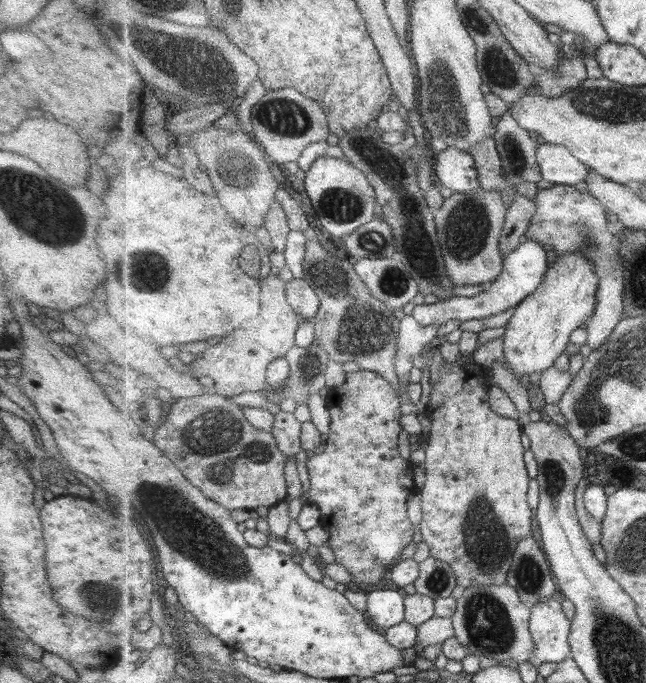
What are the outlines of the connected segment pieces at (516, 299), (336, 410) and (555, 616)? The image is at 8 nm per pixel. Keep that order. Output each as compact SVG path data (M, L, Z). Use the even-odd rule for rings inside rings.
M524 239L517 249L504 256L504 267L498 279L489 284L481 293L468 297L453 296L443 301L438 300L433 304L423 303L415 306L412 314L421 326L428 327L445 324L447 320L459 319L461 322L467 322L467 320L481 320L507 312L509 308L515 309L539 289L549 268L549 252L545 249L545 245L539 241Z
M360 369L357 372L349 373L347 376L346 384L341 387L333 387L329 389L327 395L327 403L329 404L329 413L332 417L331 431L326 442L326 447L322 453L314 457L309 457L307 461L307 469L310 479L310 491L309 491L309 503L316 505L321 510L321 526L325 527L331 535L329 540L329 546L335 551L335 562L343 564L351 571L353 575L353 582L357 582L360 586L366 584L375 584L376 582L383 582L386 578L391 576L391 571L399 562L399 556L403 554L402 550L405 550L409 544L413 543L415 539L415 531L417 526L413 524L413 521L408 516L408 501L414 495L413 488L415 488L415 482L413 482L413 467L411 462L407 462L407 459L399 456L399 434L401 434L401 404L403 400L399 400L395 388L389 384L384 377L381 377L379 373L370 372L364 369Z
M555 596L533 605L530 630L536 642L531 664L560 663L572 656L570 632L572 620L567 620L561 601Z

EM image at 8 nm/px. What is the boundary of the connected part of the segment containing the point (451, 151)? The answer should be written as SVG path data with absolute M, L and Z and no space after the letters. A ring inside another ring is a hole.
M448 146L447 150L443 150L436 155L434 159L434 176L435 181L439 185L448 187L454 193L463 193L476 191L481 187L480 173L476 168L476 160L472 156L471 151L461 150L461 148L455 148Z

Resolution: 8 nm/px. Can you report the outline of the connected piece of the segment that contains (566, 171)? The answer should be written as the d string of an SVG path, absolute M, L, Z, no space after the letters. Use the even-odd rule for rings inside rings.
M542 143L538 145L537 157L543 179L555 185L581 186L591 172L563 145Z

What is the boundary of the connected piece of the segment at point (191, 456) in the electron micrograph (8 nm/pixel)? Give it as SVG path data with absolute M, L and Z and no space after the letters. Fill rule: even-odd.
M218 393L185 398L183 410L185 410L183 416L181 410L177 416L177 408L173 406L163 426L155 429L150 436L205 496L219 505L224 505L229 511L239 509L255 511L259 507L273 508L286 501L288 496L286 464L289 457L278 447L278 442L272 433L254 428L247 421L241 406L232 402L231 398L220 396Z

